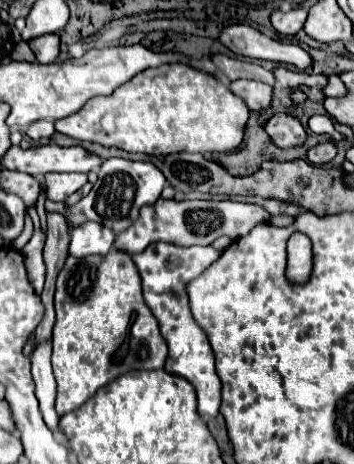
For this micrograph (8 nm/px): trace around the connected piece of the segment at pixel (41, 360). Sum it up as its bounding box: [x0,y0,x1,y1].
[30,340,60,432]

